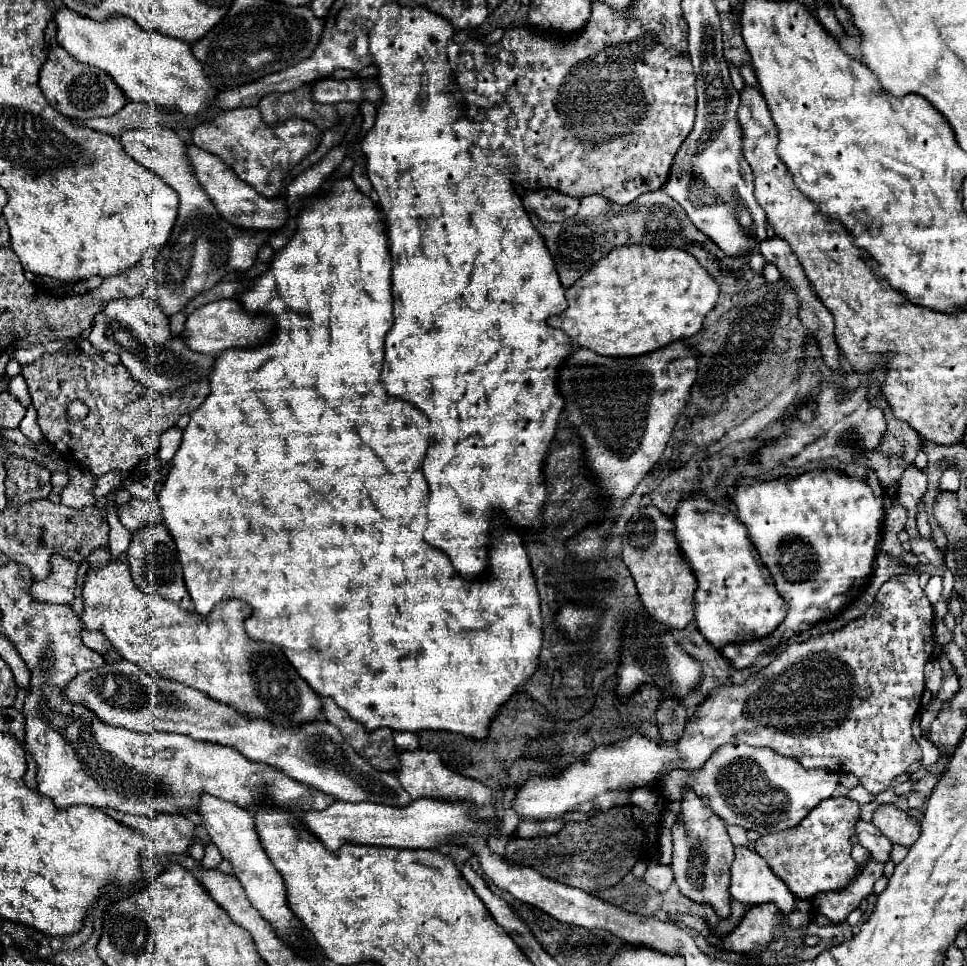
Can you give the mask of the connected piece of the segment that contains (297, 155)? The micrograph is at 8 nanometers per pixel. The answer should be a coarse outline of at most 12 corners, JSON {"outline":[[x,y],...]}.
{"outline":[[255,107],[199,123],[191,141],[259,195],[319,147],[295,117],[269,127]]}

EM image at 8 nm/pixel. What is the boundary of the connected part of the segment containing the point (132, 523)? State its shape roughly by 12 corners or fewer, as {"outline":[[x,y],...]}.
{"outline":[[131,497],[117,505],[117,517],[129,531],[161,521],[159,501]]}

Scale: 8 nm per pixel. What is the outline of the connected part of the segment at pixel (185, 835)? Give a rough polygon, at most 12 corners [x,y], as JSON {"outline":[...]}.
{"outline":[[105,809],[141,829],[157,855],[187,853],[195,825],[177,813],[157,817]]}

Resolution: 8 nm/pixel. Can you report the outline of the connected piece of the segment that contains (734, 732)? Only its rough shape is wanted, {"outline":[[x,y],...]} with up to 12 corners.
{"outline":[[919,575],[709,691],[675,743],[595,747],[521,821],[627,805],[741,741],[877,795],[921,747],[935,653]]}

